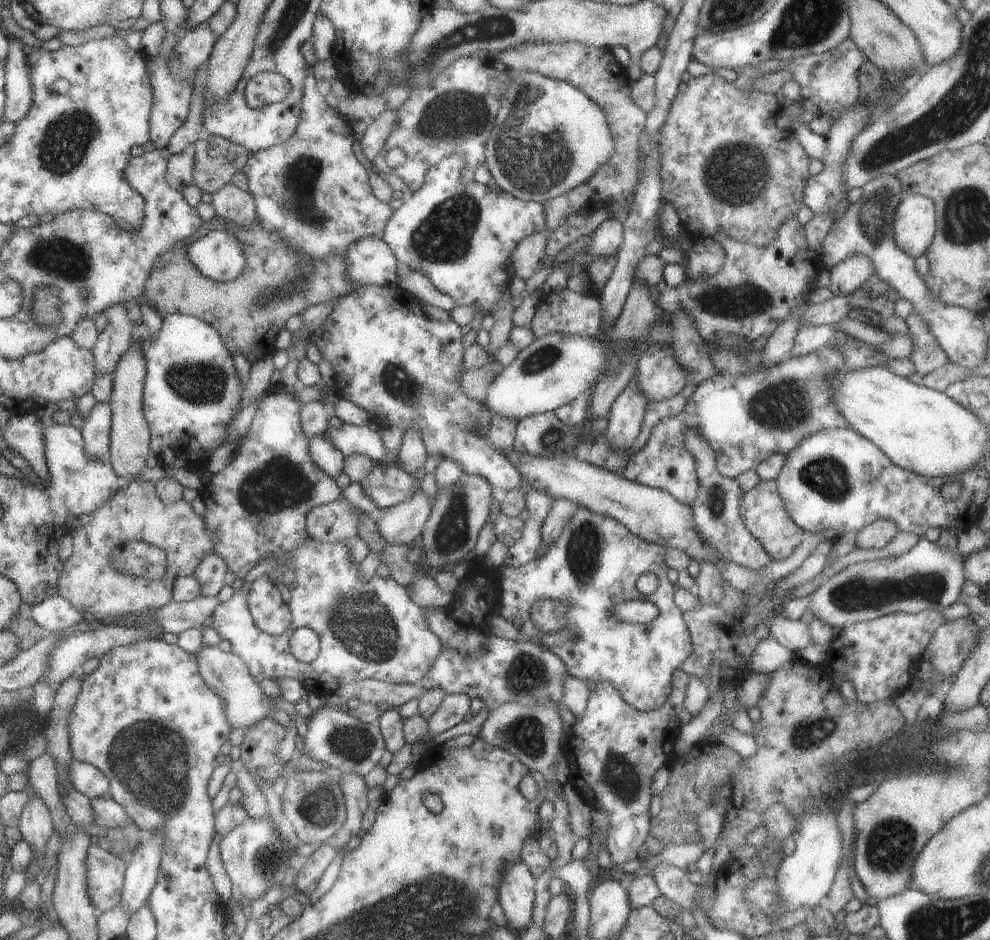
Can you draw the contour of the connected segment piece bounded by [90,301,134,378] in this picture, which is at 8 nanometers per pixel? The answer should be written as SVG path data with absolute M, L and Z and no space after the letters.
M120 301L107 308L103 309L102 312L107 320L107 324L94 340L90 350L93 354L93 368L94 378L95 374L107 374L107 372L113 372L119 358L127 348L129 348L129 340L131 340L131 328L133 328L134 317L133 311L129 311L127 306Z

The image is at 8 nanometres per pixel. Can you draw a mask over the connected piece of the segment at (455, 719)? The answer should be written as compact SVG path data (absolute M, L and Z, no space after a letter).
M452 693L445 695L439 708L433 712L427 722L427 734L431 734L428 740L438 734L452 728L462 721L463 716L470 709L470 699L465 694Z

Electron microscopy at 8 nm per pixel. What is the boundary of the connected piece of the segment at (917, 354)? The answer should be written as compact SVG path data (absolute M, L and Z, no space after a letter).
M915 313L904 318L908 333L912 340L912 349L907 358L913 364L915 372L925 376L929 371L948 362L947 355L936 343L927 323L916 317Z

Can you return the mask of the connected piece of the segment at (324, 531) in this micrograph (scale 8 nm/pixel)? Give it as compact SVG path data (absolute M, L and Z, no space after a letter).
M339 497L334 502L321 504L309 510L305 518L305 533L317 542L346 541L352 543L357 538L359 508L351 506Z

